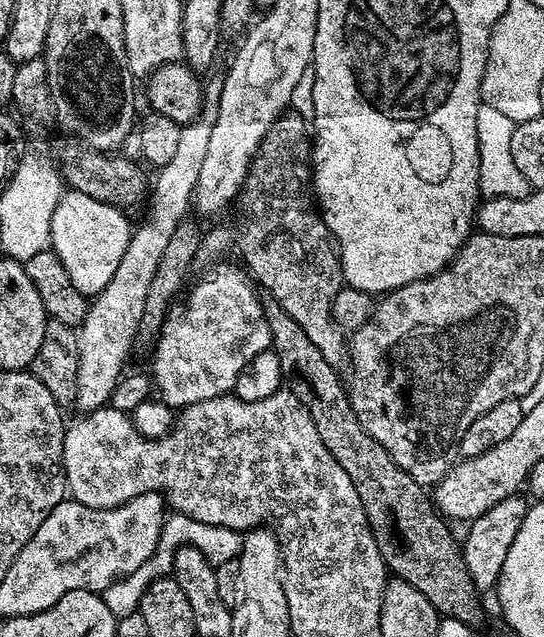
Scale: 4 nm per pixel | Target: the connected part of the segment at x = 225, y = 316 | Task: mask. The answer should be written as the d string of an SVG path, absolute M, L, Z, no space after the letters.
M217 272L214 276L199 281L185 304L185 313L182 316L170 315L164 321L160 335L155 340L157 350L153 354L151 379L159 393L159 400L169 408L180 410L207 398L232 393L237 376L256 355L271 348L262 297L257 297L258 289L250 283L246 273L241 272Z

